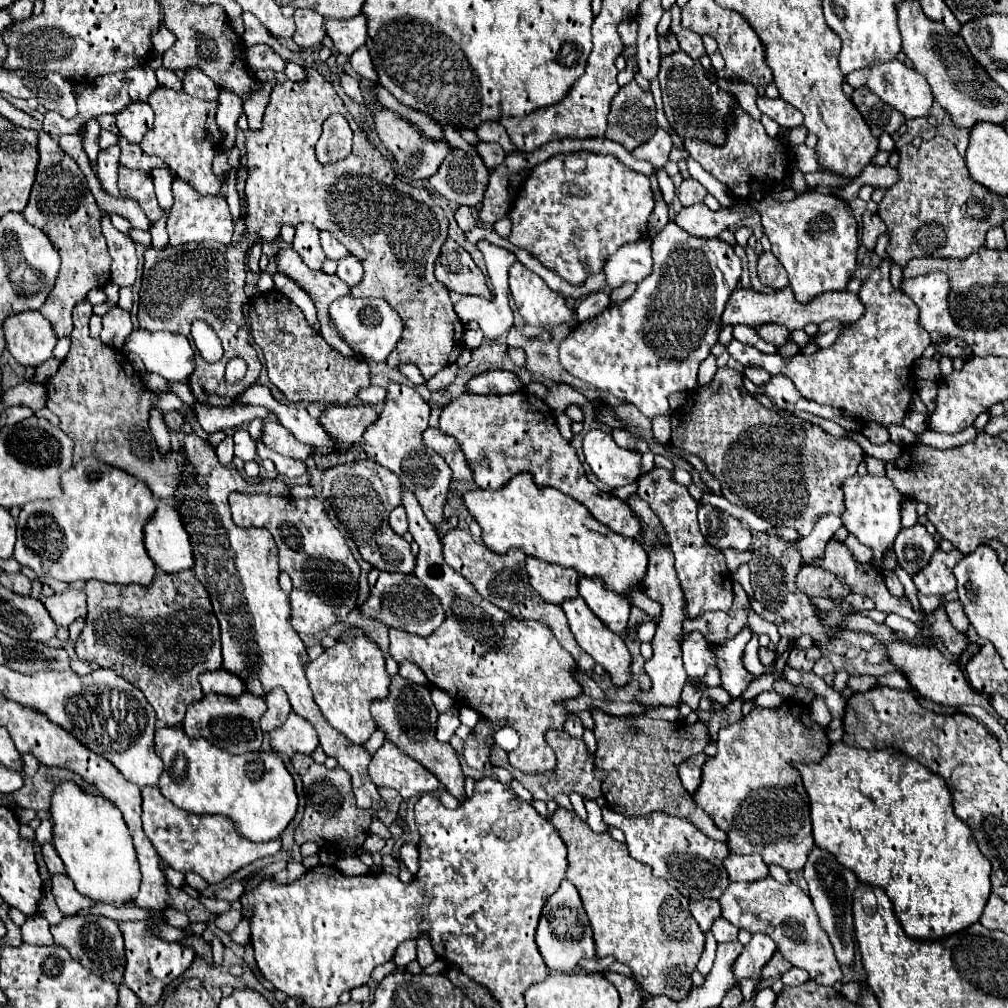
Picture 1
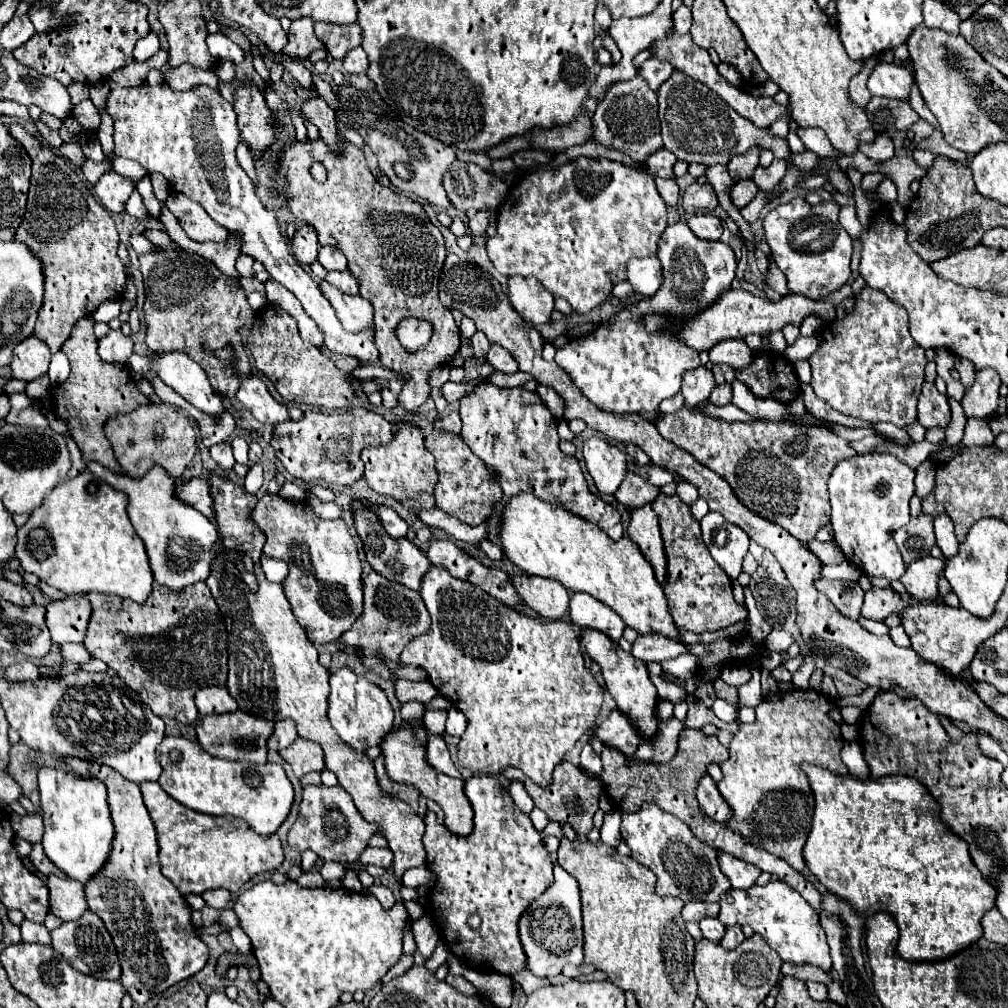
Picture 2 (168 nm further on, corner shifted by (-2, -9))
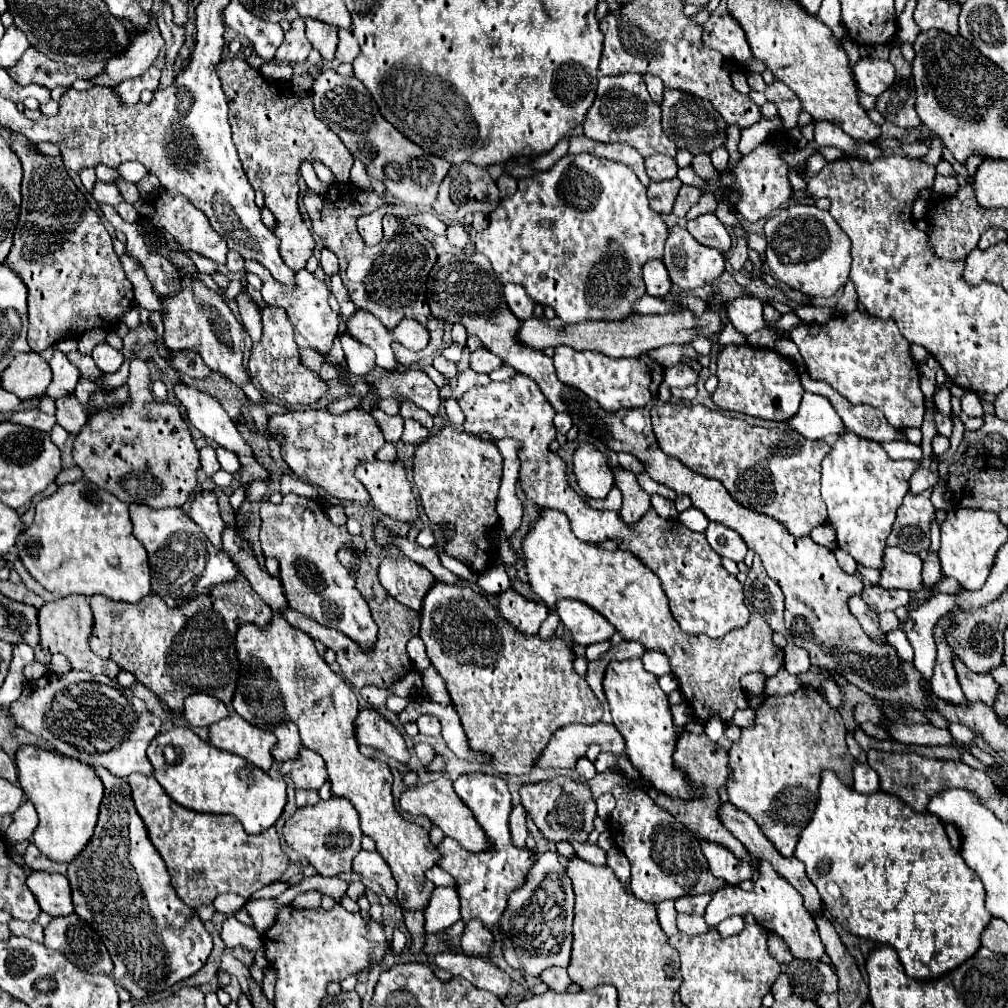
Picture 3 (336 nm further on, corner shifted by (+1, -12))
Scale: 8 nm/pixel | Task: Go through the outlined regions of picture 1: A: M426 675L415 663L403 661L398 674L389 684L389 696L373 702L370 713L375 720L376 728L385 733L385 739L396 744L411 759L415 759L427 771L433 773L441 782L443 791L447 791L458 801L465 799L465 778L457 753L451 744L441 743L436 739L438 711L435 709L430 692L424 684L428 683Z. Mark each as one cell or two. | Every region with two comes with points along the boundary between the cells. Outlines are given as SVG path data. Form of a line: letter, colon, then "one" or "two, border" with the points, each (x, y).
A: two, border (398, 674), (411, 681), (423, 686)

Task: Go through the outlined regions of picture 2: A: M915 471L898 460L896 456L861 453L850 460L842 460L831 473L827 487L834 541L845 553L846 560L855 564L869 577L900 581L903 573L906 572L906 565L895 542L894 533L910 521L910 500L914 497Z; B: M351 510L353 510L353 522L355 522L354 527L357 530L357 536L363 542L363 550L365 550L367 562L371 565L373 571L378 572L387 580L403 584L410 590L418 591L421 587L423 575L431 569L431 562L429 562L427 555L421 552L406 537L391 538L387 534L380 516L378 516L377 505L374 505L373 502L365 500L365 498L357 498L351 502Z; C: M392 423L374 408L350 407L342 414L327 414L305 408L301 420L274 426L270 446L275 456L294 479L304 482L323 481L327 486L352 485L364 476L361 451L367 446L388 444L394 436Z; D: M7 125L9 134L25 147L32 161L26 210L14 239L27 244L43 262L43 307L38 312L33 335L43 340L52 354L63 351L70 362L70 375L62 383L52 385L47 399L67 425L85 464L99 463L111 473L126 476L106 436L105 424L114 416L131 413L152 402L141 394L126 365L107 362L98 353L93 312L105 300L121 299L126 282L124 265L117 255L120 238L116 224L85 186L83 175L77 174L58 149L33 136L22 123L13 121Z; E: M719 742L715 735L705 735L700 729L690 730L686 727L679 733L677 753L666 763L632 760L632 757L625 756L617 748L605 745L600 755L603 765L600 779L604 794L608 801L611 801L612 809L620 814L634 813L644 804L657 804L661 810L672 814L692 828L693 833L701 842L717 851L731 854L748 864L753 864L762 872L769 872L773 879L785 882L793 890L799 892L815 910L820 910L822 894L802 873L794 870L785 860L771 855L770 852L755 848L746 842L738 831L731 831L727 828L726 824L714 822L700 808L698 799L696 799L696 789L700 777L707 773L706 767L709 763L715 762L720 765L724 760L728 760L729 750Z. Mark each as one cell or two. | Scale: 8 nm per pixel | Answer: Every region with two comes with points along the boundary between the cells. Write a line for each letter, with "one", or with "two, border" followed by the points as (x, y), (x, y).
A: one
B: one
C: one
D: two, border (91, 315), (81, 317), (73, 325), (62, 345), (62, 350)
E: one

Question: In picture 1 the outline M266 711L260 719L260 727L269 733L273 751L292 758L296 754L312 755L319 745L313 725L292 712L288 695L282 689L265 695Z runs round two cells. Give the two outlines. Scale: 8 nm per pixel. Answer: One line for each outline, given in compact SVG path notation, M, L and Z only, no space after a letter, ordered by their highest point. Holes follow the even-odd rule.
M274 689L265 695L264 700L266 711L260 719L260 727L264 733L270 733L284 726L285 720L292 712L292 707L289 704L288 695L282 689Z
M291 712L284 726L271 731L270 742L276 754L292 758L296 754L312 755L319 745L319 738L313 725Z

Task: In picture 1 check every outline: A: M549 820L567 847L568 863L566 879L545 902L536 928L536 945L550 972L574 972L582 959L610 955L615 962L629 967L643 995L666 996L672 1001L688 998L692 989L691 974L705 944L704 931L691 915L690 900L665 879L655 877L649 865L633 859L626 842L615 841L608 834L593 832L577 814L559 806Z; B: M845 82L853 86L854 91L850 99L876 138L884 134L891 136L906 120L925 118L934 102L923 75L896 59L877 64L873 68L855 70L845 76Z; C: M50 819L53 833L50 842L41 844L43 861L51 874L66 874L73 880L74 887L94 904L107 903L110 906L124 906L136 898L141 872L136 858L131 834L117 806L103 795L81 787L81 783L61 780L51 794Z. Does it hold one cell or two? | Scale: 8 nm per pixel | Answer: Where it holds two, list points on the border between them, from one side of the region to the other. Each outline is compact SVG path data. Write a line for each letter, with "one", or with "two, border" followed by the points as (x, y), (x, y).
A: two, border (566, 879), (573, 884), (578, 892), (582, 907), (590, 924), (596, 957)
B: two, border (854, 89), (859, 86), (865, 86), (885, 103), (895, 108), (906, 119)
C: two, border (51, 842), (59, 858), (66, 873)

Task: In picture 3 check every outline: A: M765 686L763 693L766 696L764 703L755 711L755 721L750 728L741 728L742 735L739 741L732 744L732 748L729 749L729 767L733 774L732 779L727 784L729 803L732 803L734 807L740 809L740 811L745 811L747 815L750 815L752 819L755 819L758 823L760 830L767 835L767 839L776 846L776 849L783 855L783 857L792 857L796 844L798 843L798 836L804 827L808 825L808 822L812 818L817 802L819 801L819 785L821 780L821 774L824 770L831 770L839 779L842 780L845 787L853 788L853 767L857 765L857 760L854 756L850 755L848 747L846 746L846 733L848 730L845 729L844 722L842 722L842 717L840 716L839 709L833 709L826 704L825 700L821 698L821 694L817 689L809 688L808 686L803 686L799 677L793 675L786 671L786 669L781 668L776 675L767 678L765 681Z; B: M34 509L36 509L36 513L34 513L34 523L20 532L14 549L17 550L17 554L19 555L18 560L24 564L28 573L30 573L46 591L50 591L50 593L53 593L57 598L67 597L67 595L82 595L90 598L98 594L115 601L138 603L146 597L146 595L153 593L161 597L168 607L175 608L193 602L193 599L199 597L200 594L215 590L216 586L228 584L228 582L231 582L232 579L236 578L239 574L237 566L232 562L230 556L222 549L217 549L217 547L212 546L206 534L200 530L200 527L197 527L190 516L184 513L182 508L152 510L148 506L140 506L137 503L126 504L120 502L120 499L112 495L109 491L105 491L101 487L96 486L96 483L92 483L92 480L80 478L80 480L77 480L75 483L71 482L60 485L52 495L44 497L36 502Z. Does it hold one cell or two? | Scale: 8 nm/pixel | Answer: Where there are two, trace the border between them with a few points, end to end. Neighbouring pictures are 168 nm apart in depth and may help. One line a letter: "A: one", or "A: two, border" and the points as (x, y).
A: two, border (803, 687), (790, 693), (766, 696)
B: two, border (129, 504), (128, 516), (132, 534), (146, 551), (152, 592)

